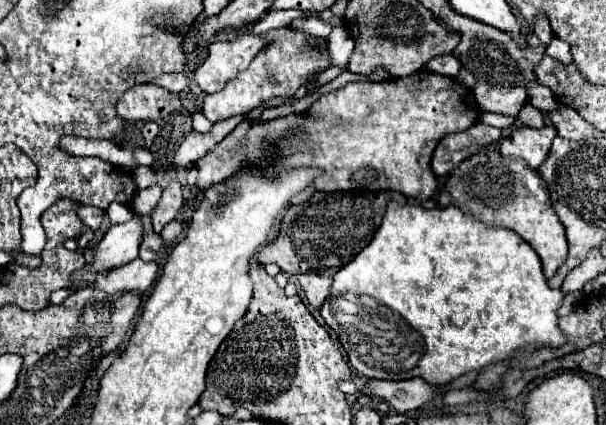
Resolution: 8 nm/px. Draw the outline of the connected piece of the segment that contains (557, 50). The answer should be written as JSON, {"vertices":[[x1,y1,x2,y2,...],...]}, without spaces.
{"vertices":[[553,38,553,42,547,46,547,54,549,54,551,58,559,60,559,62,561,62,561,64,565,64,565,66,573,62,567,42,563,42,563,40,559,40,559,38]]}

